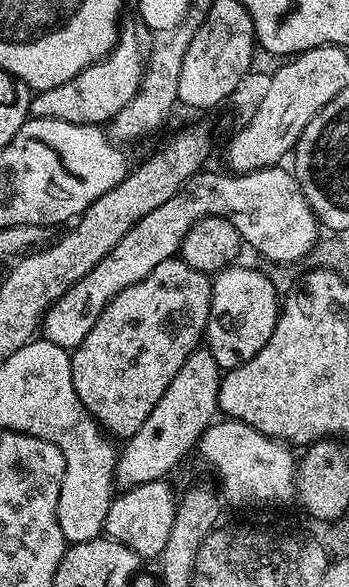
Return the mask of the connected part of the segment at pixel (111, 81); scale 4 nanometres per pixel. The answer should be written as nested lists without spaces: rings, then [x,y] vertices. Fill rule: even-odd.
[[[122,29],[117,45],[107,57],[79,72],[79,76],[67,80],[67,84],[59,84],[59,88],[36,91],[29,99],[30,115],[47,120],[67,120],[67,124],[84,126],[108,124],[141,89],[146,61],[140,40],[131,31]]]

